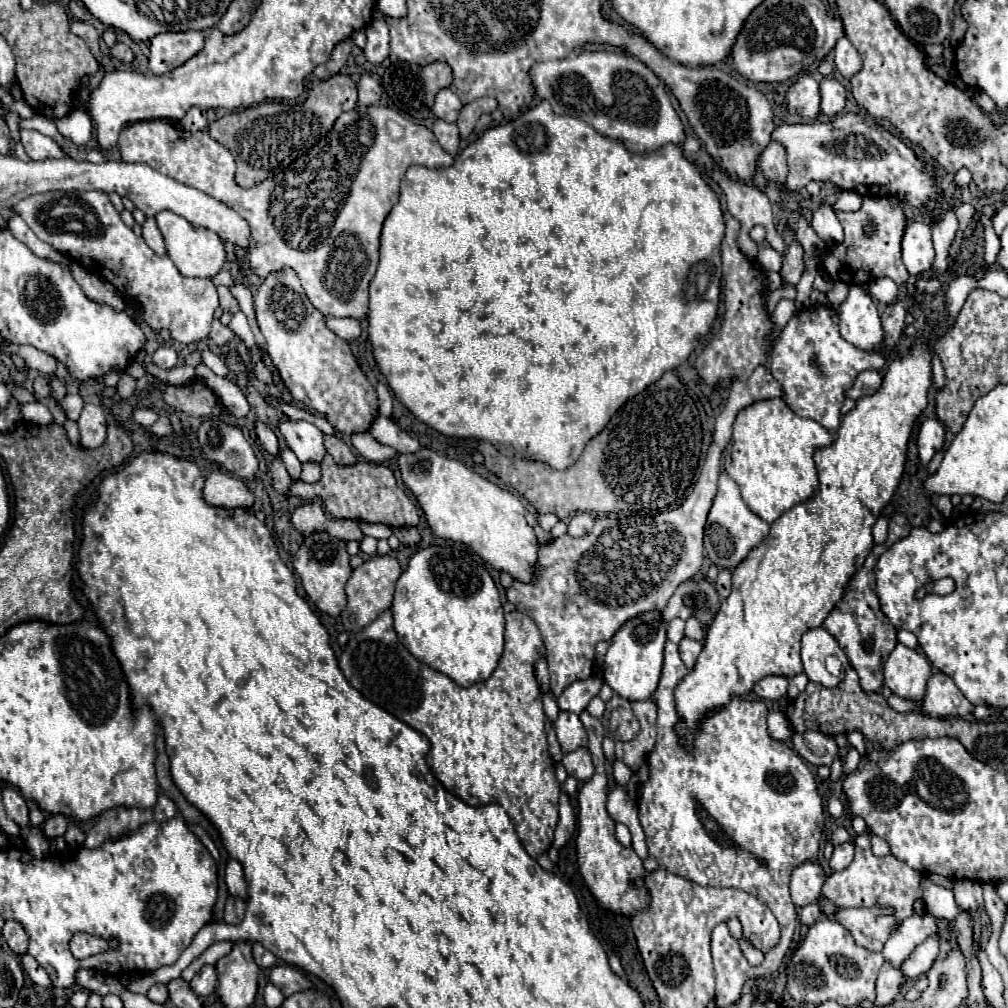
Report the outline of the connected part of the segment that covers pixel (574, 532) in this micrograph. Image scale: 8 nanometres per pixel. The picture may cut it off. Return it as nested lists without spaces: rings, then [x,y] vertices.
[[[580,512],[568,520],[568,534],[570,536],[584,536],[592,530],[594,516],[588,512]]]

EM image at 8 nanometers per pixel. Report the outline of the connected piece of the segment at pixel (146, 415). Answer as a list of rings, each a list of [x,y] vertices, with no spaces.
[[[134,408],[132,418],[140,424],[140,426],[152,426],[158,420],[158,414],[150,408]]]

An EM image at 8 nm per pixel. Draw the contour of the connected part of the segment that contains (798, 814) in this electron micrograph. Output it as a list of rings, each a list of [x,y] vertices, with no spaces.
[[[666,640],[662,676],[658,690],[654,694],[658,704],[658,738],[656,748],[648,756],[650,780],[642,784],[638,816],[646,834],[648,854],[658,862],[660,868],[692,880],[700,886],[730,886],[754,894],[760,902],[768,904],[774,916],[780,922],[782,936],[776,948],[772,948],[764,962],[752,966],[742,950],[738,940],[730,934],[726,924],[718,924],[712,930],[712,961],[716,980],[716,1004],[732,1004],[732,998],[740,998],[742,984],[748,978],[771,978],[778,972],[782,958],[792,942],[794,934],[794,902],[790,898],[790,874],[792,868],[802,866],[806,860],[814,858],[820,848],[822,830],[824,830],[824,808],[822,796],[818,792],[816,778],[808,764],[784,742],[770,738],[766,730],[768,708],[762,700],[742,700],[732,698],[722,710],[710,714],[698,728],[694,750],[686,752],[678,744],[674,726],[678,724],[678,712],[674,708],[674,688],[678,680],[686,676],[688,670],[678,654],[678,646]]]

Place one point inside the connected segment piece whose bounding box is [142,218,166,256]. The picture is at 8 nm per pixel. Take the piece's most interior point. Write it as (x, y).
(152, 235)

